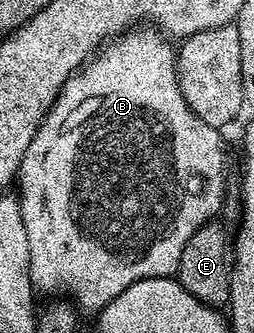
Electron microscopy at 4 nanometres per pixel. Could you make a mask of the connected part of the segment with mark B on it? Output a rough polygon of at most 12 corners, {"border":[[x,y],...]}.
{"border":[[130,28],[21,161],[29,278],[100,312],[225,198],[174,43]]}

